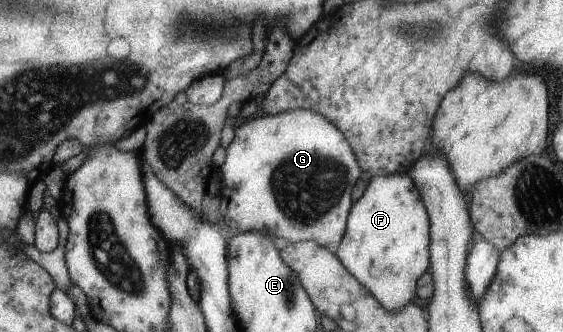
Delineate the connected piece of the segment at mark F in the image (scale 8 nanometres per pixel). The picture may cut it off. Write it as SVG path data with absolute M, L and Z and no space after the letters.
M392 173L391 175L380 175L377 177L372 177L370 179L370 184L366 187L366 190L363 192L363 195L359 200L354 202L354 205L351 206L350 215L346 219L346 233L343 234L342 241L338 243L337 246L332 247L334 254L337 256L339 262L342 263L342 266L362 284L363 287L366 287L369 290L369 293L382 304L386 310L395 311L402 309L404 305L410 304L411 301L417 302L415 297L415 282L417 278L423 274L423 270L430 266L429 264L429 233L430 233L430 218L427 218L427 210L423 208L422 198L418 194L417 188L414 186L413 180L410 176L405 173Z

